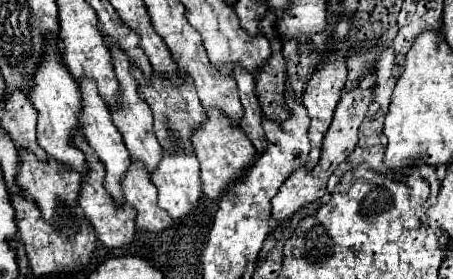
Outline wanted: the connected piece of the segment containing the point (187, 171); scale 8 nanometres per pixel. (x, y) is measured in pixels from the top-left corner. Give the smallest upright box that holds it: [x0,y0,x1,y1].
[151,154,201,220]

